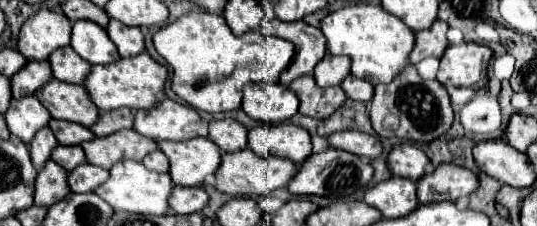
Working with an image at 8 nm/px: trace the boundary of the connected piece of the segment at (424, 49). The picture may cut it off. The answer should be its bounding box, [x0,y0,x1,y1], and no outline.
[409,19,449,63]

